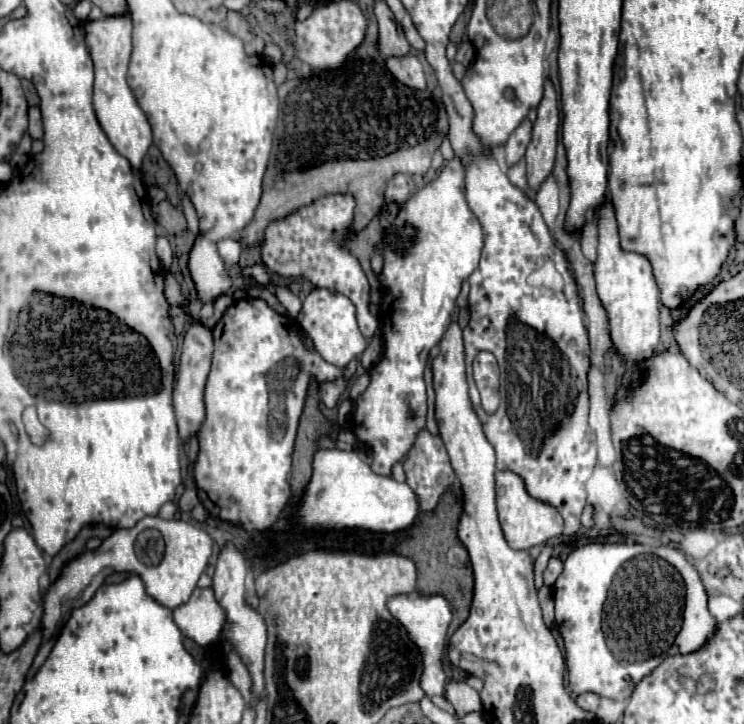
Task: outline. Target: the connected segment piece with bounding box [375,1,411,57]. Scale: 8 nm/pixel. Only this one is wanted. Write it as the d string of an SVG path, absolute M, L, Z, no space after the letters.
M385 1L375 3L375 17L379 23L379 53L389 53L395 57L403 57L409 53L409 41L405 39L403 29L393 19L391 9Z

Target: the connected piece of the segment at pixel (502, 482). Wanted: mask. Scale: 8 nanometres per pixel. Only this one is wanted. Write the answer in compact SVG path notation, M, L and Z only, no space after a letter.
M497 471L495 473L495 499L497 499L497 513L501 521L501 529L505 533L505 541L513 549L531 549L533 545L541 545L551 537L561 535L563 519L555 507L549 507L537 499L533 499L525 491L525 483L519 475L511 471Z

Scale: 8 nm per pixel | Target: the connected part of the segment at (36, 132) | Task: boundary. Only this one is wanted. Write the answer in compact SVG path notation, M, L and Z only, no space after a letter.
M31 107L31 109L29 109L29 135L31 135L33 139L41 139L41 137L43 137L41 111L39 111L39 107Z

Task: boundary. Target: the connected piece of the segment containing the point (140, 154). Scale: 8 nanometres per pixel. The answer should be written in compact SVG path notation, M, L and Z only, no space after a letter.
M117 15L117 17L103 17L85 23L85 41L95 65L95 91L93 91L93 105L99 119L99 125L107 133L113 147L131 161L135 169L141 167L143 157L147 155L153 135L151 125L143 109L139 107L137 99L133 97L125 77L127 65L131 57L131 15Z

